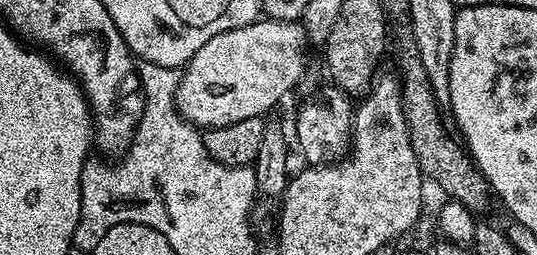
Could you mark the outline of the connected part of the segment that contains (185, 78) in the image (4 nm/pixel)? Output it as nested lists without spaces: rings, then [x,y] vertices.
[[[258,18],[253,24],[215,34],[189,59],[181,72],[177,87],[177,109],[181,117],[196,124],[198,129],[208,130],[219,126],[231,126],[231,122],[243,122],[247,118],[264,117],[297,83],[305,72],[305,40],[307,33],[300,23],[292,20]]]

